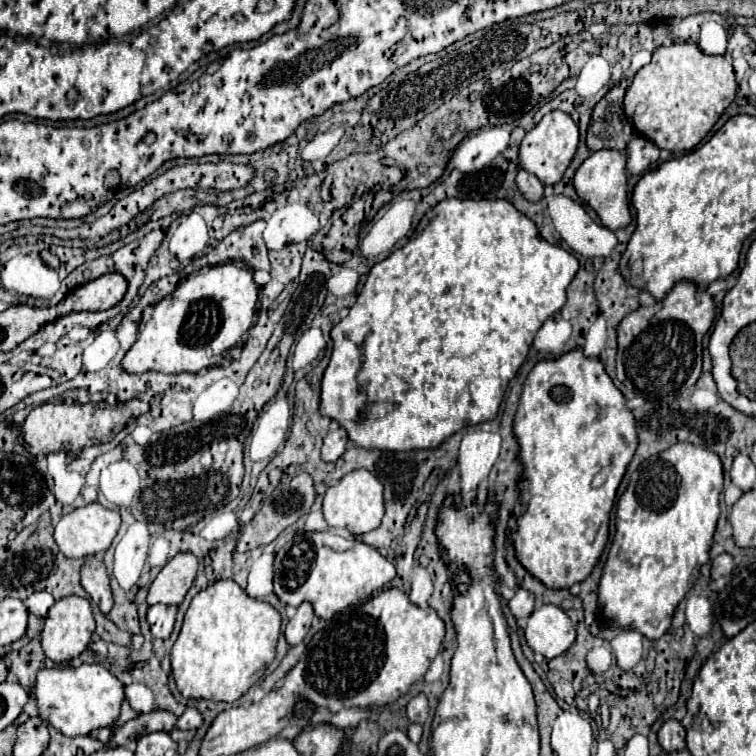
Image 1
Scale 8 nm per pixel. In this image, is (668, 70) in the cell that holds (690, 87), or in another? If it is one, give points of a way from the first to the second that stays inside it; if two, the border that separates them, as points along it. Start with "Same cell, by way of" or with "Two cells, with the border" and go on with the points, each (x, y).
Same cell, by way of (685, 77)

